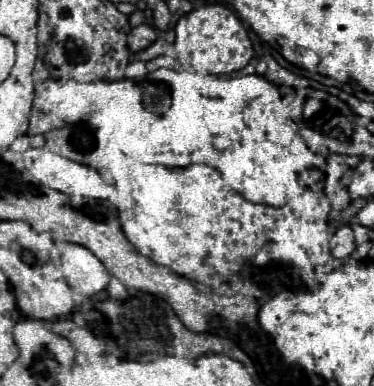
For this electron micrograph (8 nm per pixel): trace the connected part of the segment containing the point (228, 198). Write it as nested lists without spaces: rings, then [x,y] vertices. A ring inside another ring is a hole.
[[[138,164],[136,170],[132,170],[126,176],[116,178],[116,196],[118,196],[118,212],[120,212],[120,224],[124,236],[134,244],[134,248],[162,264],[174,270],[180,276],[186,276],[194,282],[218,286],[220,282],[226,282],[236,270],[238,260],[246,260],[256,254],[256,250],[268,242],[268,240],[290,240],[294,236],[294,242],[316,242],[318,246],[328,248],[328,236],[326,236],[326,218],[330,212],[330,202],[322,188],[324,172],[314,170],[312,174],[304,174],[304,178],[296,180],[296,186],[288,190],[288,196],[280,208],[272,208],[266,204],[250,204],[242,200],[224,180],[218,172],[206,168],[206,166],[188,166],[182,170],[168,170],[164,166],[146,166]]]

